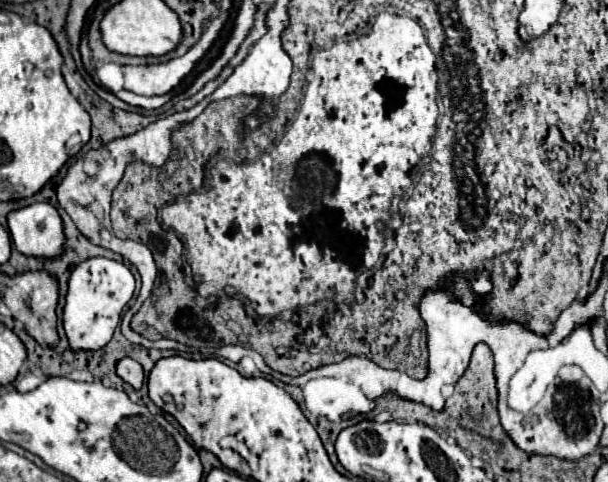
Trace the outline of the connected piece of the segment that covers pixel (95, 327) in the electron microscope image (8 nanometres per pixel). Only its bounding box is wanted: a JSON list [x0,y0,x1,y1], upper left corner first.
[63,257,135,351]

